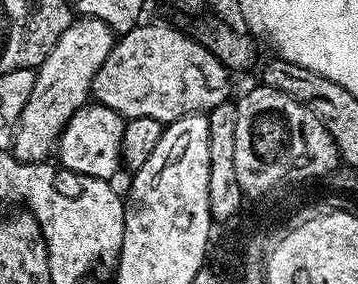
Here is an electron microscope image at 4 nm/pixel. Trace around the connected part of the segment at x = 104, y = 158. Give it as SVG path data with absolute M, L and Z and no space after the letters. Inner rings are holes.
M87 103L79 107L76 115L68 119L68 123L58 136L56 146L57 164L70 173L79 173L82 179L110 181L123 168L122 154L124 146L124 127L126 121L116 111L97 103Z

